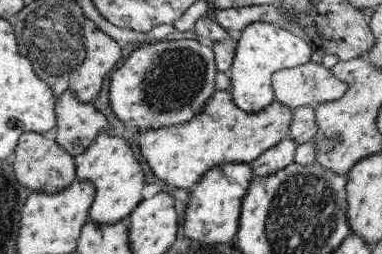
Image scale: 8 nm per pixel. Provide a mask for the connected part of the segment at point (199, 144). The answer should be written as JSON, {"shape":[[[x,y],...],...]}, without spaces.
{"shape":[[[215,90],[202,109],[184,123],[151,129],[139,135],[142,163],[154,177],[168,185],[190,190],[205,171],[221,163],[250,163],[289,133],[292,112],[273,100],[264,109],[246,113],[233,101],[229,90]]]}

